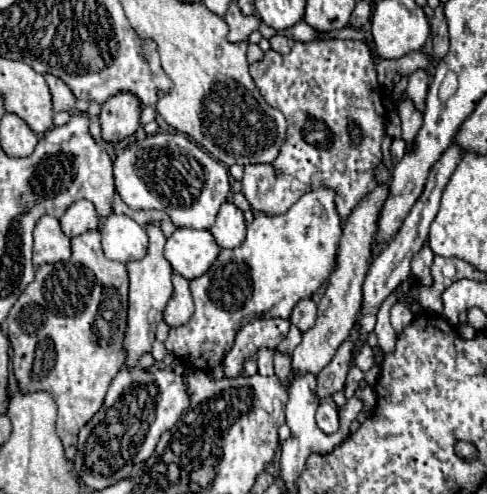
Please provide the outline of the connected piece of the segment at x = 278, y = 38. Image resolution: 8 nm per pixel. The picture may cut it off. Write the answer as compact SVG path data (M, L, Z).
M274 34L274 36L270 38L270 44L272 44L272 50L274 50L274 52L288 54L288 52L290 52L290 48L294 46L294 40L286 38L284 34Z

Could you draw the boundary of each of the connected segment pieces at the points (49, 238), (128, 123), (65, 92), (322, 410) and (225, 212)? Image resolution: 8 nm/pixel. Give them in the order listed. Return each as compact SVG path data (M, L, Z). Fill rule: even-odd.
M42 216L34 228L34 266L66 260L70 252L70 238L62 232L60 222L52 216Z
M116 94L100 110L104 142L120 142L132 136L140 126L140 106L132 94Z
M46 74L44 76L48 86L50 86L50 94L52 94L52 102L54 102L54 110L60 112L60 110L66 110L66 112L72 112L74 110L74 104L76 104L76 98L72 94L72 90L58 78L58 76L52 76L52 74Z
M322 402L318 406L316 424L324 434L334 434L338 430L338 408L334 402Z
M224 202L220 206L216 224L212 226L212 236L220 244L220 248L236 248L244 242L246 236L246 224L244 214L240 208L236 208L232 202Z

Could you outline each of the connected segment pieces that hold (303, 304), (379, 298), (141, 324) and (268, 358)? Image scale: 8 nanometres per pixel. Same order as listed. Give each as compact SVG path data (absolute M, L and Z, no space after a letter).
M312 298L300 300L292 310L290 322L294 326L298 326L302 332L306 332L310 326L314 326L314 322L316 322L316 304L314 304L314 300Z
M452 142L446 152L440 156L440 160L430 168L430 174L428 174L428 180L426 180L426 186L424 186L424 192L420 194L420 198L416 200L416 204L412 206L410 214L406 216L404 224L400 226L398 234L394 236L394 240L386 246L386 250L382 250L382 254L378 254L378 258L372 260L370 264L370 270L368 270L368 276L364 280L364 302L362 302L362 312L360 312L360 340L356 344L356 348L360 348L364 342L366 342L366 336L368 332L374 330L374 324L376 324L376 312L380 308L380 304L384 302L384 298L406 278L412 274L410 270L410 260L414 256L416 250L420 250L428 238L428 228L430 228L430 222L434 220L436 212L438 212L438 206L440 206L440 196L444 192L444 186L448 184L452 172L456 170L458 162L462 160L462 148Z
M148 226L146 234L150 238L150 250L146 254L146 258L136 260L136 262L128 262L128 274L130 274L130 298L128 298L128 328L124 334L124 342L122 342L122 350L126 354L124 360L124 368L136 368L138 360L142 354L152 352L152 342L156 340L156 326L162 320L164 308L170 300L172 294L172 266L170 262L164 258L164 234L162 230L158 230L158 226Z
M260 350L258 352L258 374L262 376L272 376L274 368L272 368L272 350Z

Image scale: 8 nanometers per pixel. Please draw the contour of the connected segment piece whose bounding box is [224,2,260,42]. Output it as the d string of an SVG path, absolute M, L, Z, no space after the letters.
M236 2L230 4L224 20L230 26L230 32L228 32L230 42L246 42L248 36L260 28L260 20L256 16L242 16Z

